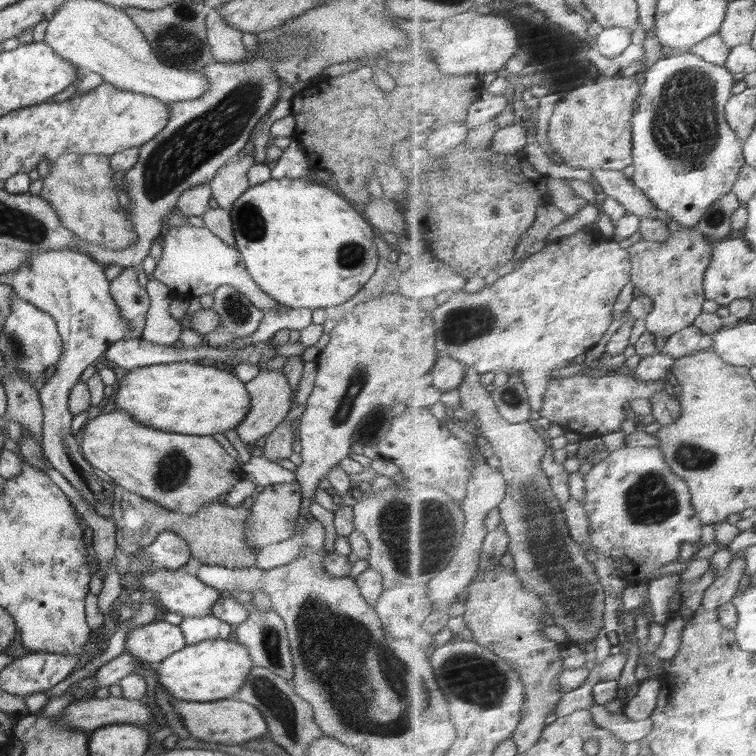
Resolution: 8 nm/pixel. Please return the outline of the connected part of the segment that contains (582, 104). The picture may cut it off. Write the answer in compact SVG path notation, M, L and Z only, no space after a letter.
M602 75L574 89L554 106L548 136L554 148L565 158L567 166L590 171L622 171L634 164L633 118L640 106L642 88L643 84L634 76Z

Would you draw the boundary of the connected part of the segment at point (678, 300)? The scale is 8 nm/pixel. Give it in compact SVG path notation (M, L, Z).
M676 227L674 238L670 238L668 242L652 242L642 239L633 244L627 250L631 251L633 263L633 278L635 288L642 295L654 298L655 307L651 315L646 318L647 330L656 336L665 336L668 339L680 331L694 326L699 316L704 310L707 302L707 294L705 293L705 279L707 278L708 268L712 265L712 257L714 257L715 243L707 238L697 228L682 229Z

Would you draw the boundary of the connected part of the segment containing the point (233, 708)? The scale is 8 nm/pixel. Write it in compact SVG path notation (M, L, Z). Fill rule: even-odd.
M176 699L174 712L182 717L183 724L192 738L216 744L232 744L234 750L238 750L245 742L262 740L269 736L268 726L262 714L254 706L238 699L213 702L186 702Z

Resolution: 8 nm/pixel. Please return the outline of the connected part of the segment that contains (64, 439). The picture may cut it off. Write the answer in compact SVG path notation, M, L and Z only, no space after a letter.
M72 249L30 253L28 261L14 272L13 282L8 286L15 296L52 316L63 342L63 352L56 364L56 371L39 390L43 408L41 448L45 458L100 516L111 518L113 484L95 475L93 466L83 457L79 435L72 434L70 430L74 416L68 406L70 391L79 381L82 372L105 355L111 344L125 338L131 329L110 296L110 282L104 271L104 267L93 262L87 255Z

